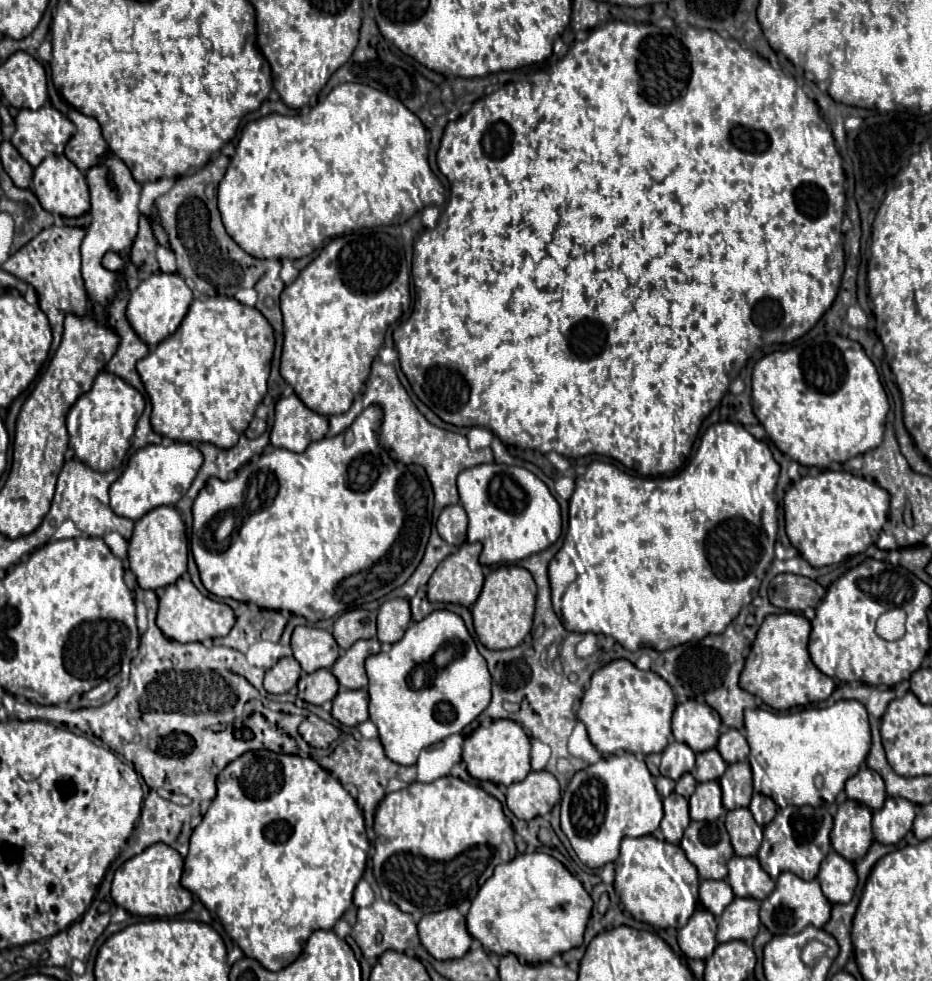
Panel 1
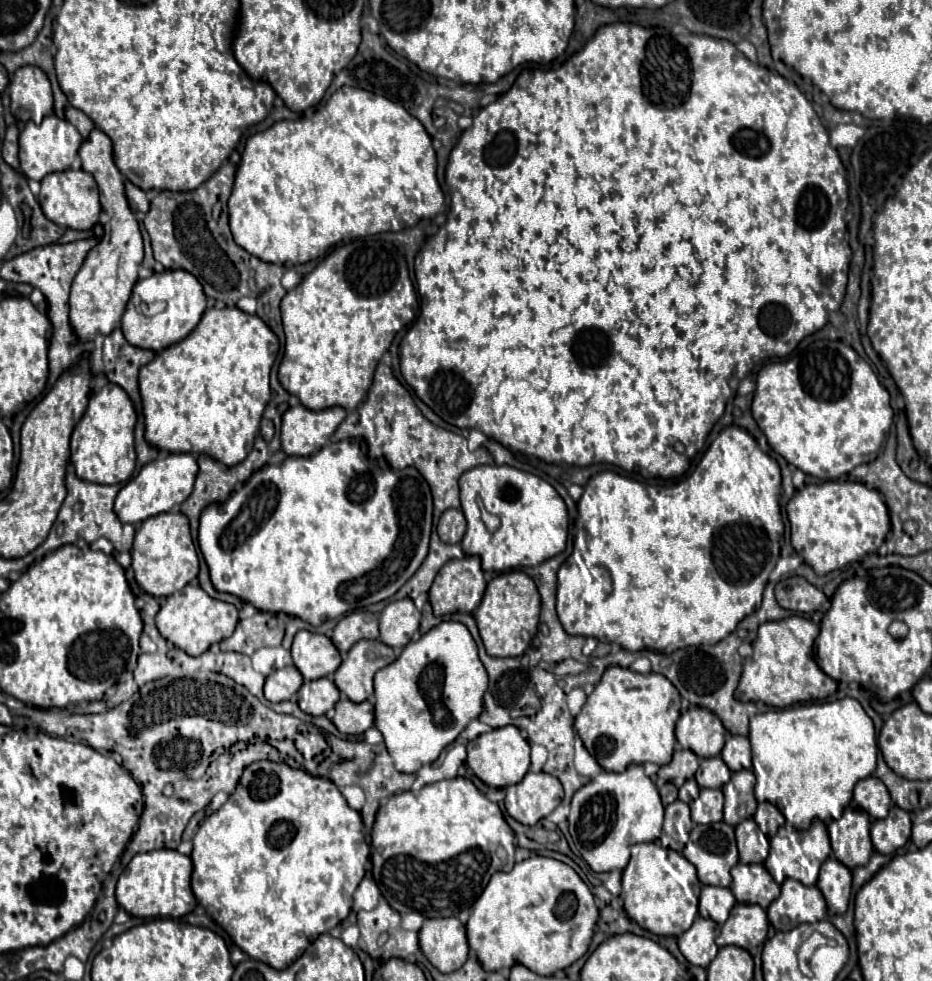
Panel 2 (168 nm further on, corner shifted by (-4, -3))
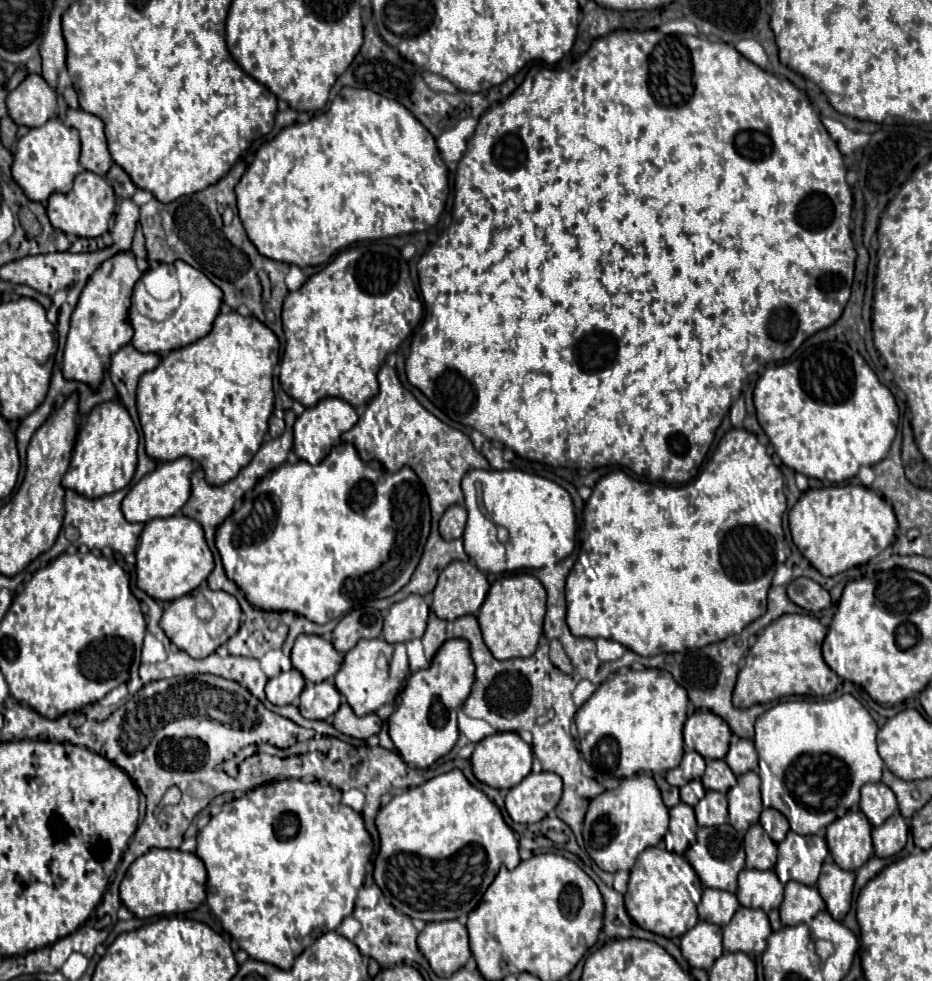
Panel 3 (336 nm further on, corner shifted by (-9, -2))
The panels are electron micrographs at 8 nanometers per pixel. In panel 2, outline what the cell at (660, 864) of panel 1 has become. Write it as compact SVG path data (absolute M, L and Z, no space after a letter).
M637 843L631 847L631 859L623 869L621 899L625 913L643 929L655 935L683 935L697 917L701 881L697 879L695 865L681 853L665 849L659 843Z

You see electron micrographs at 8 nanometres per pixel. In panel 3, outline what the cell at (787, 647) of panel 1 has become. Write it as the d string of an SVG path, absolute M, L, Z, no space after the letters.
M784 614L766 626L756 644L748 650L744 666L738 672L738 682L732 694L736 708L772 702L784 696L828 696L840 684L836 672L822 658L822 642L828 628L818 618L804 614Z

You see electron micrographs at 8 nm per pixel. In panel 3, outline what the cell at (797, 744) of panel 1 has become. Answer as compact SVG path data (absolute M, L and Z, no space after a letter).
M850 694L834 700L786 700L766 710L756 720L754 744L758 753L761 799L764 808L782 812L796 834L818 834L822 828L844 816L852 804L860 800L860 788L868 782L878 782L884 762L876 750L878 726L870 712Z

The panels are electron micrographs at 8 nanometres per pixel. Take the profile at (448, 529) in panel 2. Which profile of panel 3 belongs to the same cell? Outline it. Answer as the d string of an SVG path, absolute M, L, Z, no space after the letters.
M452 506L444 512L444 516L440 518L440 536L444 540L454 540L454 538L462 538L466 526L466 508L464 506Z

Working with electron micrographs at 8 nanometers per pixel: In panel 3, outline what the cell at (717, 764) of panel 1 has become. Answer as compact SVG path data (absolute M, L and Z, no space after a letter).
M708 760L702 784L706 790L716 790L726 794L736 784L736 776L732 774L732 770L724 760Z

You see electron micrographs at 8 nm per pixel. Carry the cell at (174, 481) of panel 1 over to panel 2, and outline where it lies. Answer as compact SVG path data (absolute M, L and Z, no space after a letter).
M171 453L165 459L149 461L117 493L117 499L115 499L117 517L123 523L139 523L153 515L159 515L159 513L179 507L191 495L197 473L199 473L199 465L191 453Z

